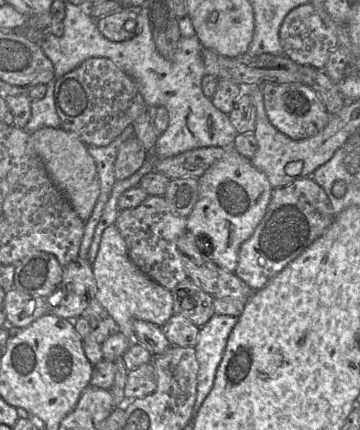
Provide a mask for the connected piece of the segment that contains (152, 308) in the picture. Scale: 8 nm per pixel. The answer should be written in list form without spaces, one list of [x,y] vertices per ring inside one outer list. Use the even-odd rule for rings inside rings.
[[[114,224],[104,230],[97,256],[91,264],[97,300],[114,320],[116,330],[130,341],[136,341],[133,328],[135,320],[163,326],[174,315],[172,292],[152,280],[133,263],[125,240]]]

